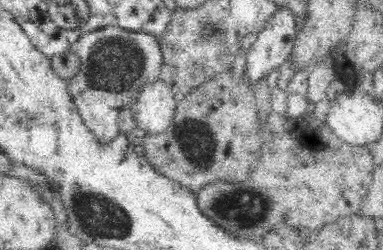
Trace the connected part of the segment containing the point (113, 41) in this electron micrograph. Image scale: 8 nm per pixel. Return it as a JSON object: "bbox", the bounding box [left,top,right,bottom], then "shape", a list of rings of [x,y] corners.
{"bbox":[68,24,162,142],"shape":[[[107,24],[106,27],[84,33],[81,38],[68,44],[69,50],[79,61],[79,70],[68,82],[79,114],[102,142],[111,140],[119,132],[118,112],[130,108],[142,87],[154,83],[159,77],[162,65],[159,40],[145,32]]]}

